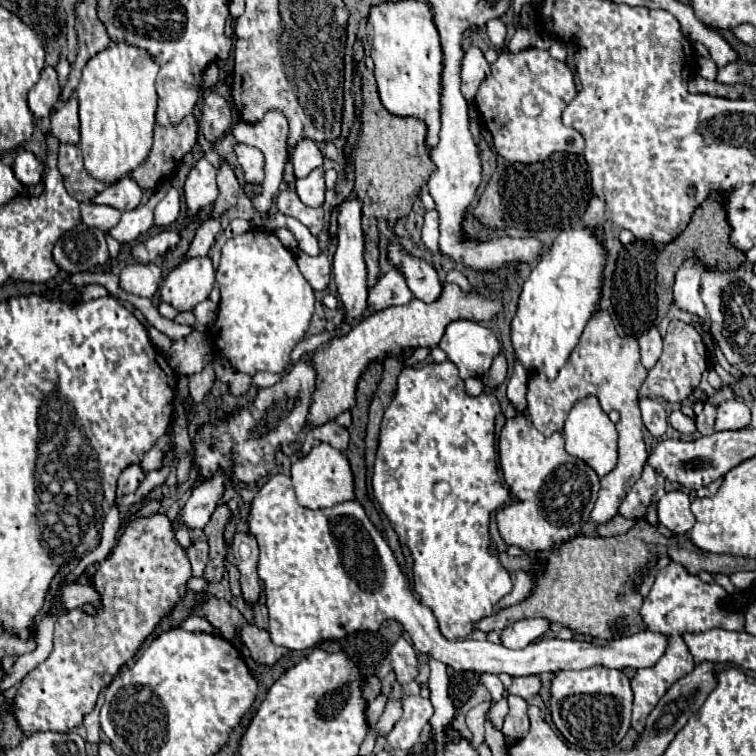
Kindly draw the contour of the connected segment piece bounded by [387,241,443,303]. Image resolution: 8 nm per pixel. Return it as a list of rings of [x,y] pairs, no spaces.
[[[395,241],[387,243],[387,259],[403,273],[407,287],[411,289],[411,293],[417,299],[431,303],[439,297],[443,285],[441,285],[435,269],[429,263],[425,263],[419,257],[409,255],[401,247],[401,243],[395,243]]]

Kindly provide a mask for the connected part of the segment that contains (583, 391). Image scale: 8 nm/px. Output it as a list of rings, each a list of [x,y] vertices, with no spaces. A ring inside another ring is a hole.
[[[597,311],[591,317],[591,321],[587,323],[581,335],[581,341],[573,349],[565,367],[559,371],[557,381],[547,381],[547,377],[537,373],[529,377],[529,391],[527,391],[529,419],[543,435],[563,431],[571,407],[575,405],[577,399],[587,395],[595,395],[605,413],[613,409],[621,413],[621,425],[617,425],[619,459],[615,469],[609,475],[601,477],[601,489],[597,503],[591,511],[591,523],[607,523],[609,519],[613,519],[613,515],[617,515],[621,499],[627,495],[629,487],[641,477],[643,465],[647,461],[647,447],[643,441],[643,421],[637,403],[637,391],[643,385],[645,377],[647,377],[647,369],[639,361],[637,341],[633,337],[621,339],[613,327],[611,315],[605,311]]]

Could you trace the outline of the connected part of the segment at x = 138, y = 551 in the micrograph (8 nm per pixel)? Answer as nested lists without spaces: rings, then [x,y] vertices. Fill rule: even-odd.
[[[155,513],[147,519],[131,521],[119,537],[117,545],[113,547],[113,551],[107,555],[105,561],[101,561],[93,577],[93,585],[103,595],[101,605],[83,605],[79,609],[63,613],[55,623],[55,645],[49,659],[45,659],[31,673],[25,675],[15,697],[15,717],[21,729],[27,735],[31,735],[37,731],[65,733],[79,727],[83,723],[83,717],[93,711],[99,691],[107,683],[111,683],[113,675],[119,671],[121,665],[133,659],[139,645],[157,627],[159,619],[165,617],[171,611],[171,607],[177,601],[181,601],[181,597],[187,593],[185,583],[189,579],[191,563],[187,559],[187,551],[175,539],[171,521],[161,513]]]

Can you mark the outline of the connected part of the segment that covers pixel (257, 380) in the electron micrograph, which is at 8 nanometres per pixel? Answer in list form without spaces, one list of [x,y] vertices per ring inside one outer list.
[[[289,365],[283,373],[279,373],[279,375],[275,375],[275,373],[267,373],[267,371],[261,371],[261,373],[257,373],[257,375],[251,377],[251,379],[253,379],[253,385],[257,385],[257,387],[271,387],[271,385],[275,385],[285,373],[289,373],[289,369],[291,369],[291,365]]]

